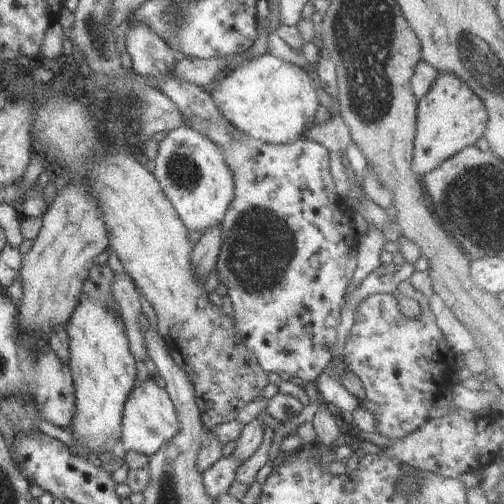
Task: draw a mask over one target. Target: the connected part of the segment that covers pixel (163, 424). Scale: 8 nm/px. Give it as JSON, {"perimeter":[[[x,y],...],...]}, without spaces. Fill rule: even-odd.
{"perimeter":[[[150,376],[128,393],[123,408],[120,440],[121,451],[135,450],[150,458],[162,445],[176,436],[180,426],[174,403],[170,400],[169,394],[160,388],[152,377]]]}

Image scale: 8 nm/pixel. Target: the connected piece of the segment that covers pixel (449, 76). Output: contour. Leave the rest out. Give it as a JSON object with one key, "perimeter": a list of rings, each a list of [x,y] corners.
{"perimeter":[[[439,73],[429,91],[417,102],[417,129],[412,168],[418,178],[432,172],[466,147],[475,145],[486,130],[486,110],[475,92],[452,73]]]}

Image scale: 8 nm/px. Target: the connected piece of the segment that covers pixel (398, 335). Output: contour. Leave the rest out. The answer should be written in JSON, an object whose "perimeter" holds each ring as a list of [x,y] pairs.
{"perimeter":[[[409,280],[402,281],[396,288],[396,291],[400,294],[400,296],[406,296],[406,298],[416,299],[418,304],[420,304],[421,314],[418,318],[406,317],[398,308],[398,303],[396,302],[396,298],[391,293],[374,293],[373,295],[367,296],[365,299],[362,299],[359,302],[359,305],[356,307],[354,311],[354,322],[352,328],[349,332],[349,337],[343,346],[343,354],[345,361],[347,362],[348,368],[350,372],[354,375],[358,376],[360,380],[362,380],[363,387],[366,390],[367,397],[370,398],[371,404],[370,408],[372,410],[372,414],[374,415],[374,419],[376,423],[378,423],[378,428],[382,435],[388,436],[392,440],[401,439],[405,436],[408,436],[411,432],[414,432],[417,428],[420,428],[426,420],[430,419],[429,412],[432,409],[430,402],[432,399],[435,399],[438,394],[441,394],[445,390],[451,390],[452,387],[448,387],[448,378],[452,376],[452,372],[457,370],[456,364],[454,364],[454,355],[450,345],[447,343],[447,340],[444,338],[438,323],[436,322],[436,317],[431,312],[429,308],[429,299],[427,296],[424,296]]]}

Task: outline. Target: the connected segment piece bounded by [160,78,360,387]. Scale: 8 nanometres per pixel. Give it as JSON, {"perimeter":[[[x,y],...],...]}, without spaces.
{"perimeter":[[[162,80],[160,91],[168,95],[177,107],[187,116],[190,128],[205,134],[218,148],[223,152],[227,165],[231,168],[235,180],[234,200],[230,203],[228,210],[225,212],[224,218],[221,220],[223,226],[223,241],[220,254],[217,258],[215,270],[218,271],[219,280],[227,286],[227,295],[232,302],[232,317],[236,330],[240,333],[244,344],[255,354],[259,365],[267,372],[286,372],[294,378],[300,378],[307,386],[314,384],[315,380],[323,373],[324,368],[330,364],[334,357],[333,348],[338,340],[339,324],[341,323],[341,312],[345,304],[345,295],[349,287],[350,279],[357,267],[357,246],[359,245],[359,223],[356,221],[352,212],[352,208],[346,206],[335,187],[335,180],[332,178],[329,169],[330,152],[321,144],[307,141],[306,139],[296,139],[291,143],[275,145],[268,144],[238,130],[234,125],[229,123],[219,108],[212,100],[208,91],[189,82],[176,80]]]}

